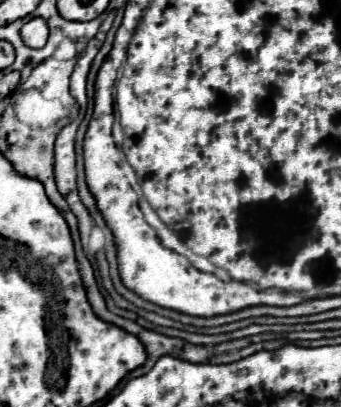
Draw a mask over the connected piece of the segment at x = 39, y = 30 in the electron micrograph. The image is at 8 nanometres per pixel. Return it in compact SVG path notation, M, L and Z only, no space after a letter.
M40 17L28 21L28 23L22 27L20 33L22 33L24 43L26 43L28 47L32 47L32 49L40 49L40 47L44 47L46 41L48 41L48 25L46 25L46 21L40 19Z

